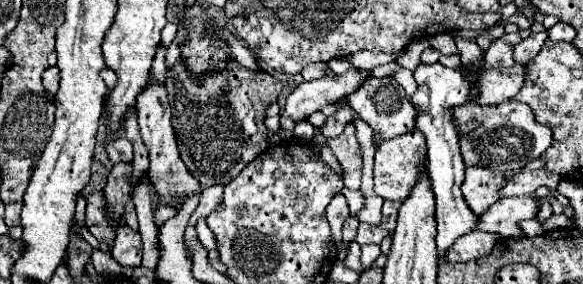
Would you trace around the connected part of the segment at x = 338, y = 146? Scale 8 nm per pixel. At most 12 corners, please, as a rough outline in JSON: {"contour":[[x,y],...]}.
{"contour":[[354,124],[326,138],[326,146],[344,166],[344,186],[358,190],[362,148]]}

